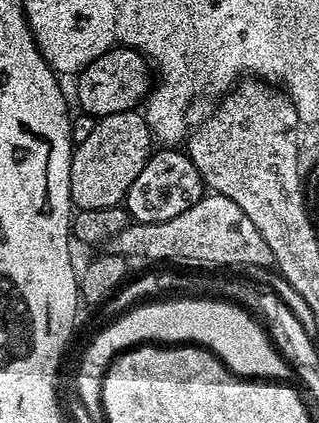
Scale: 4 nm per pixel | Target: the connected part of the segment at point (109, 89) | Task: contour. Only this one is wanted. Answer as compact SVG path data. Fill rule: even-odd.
M111 47L108 53L96 57L96 61L77 72L78 107L95 117L135 110L152 90L152 67L150 75L149 66L151 64L141 51L133 51L131 47Z

